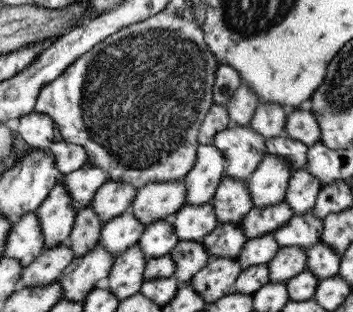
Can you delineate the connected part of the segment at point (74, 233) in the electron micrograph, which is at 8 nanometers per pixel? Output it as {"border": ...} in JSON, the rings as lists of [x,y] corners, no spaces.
{"border":[[[82,207],[74,214],[74,223],[67,240],[74,259],[86,255],[97,244],[101,227],[102,221],[92,207]]]}

